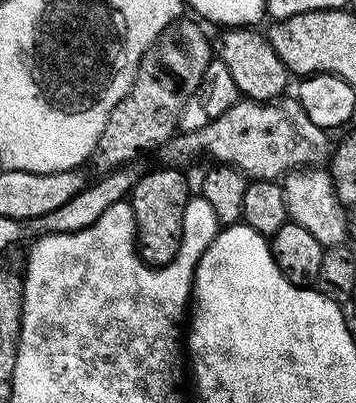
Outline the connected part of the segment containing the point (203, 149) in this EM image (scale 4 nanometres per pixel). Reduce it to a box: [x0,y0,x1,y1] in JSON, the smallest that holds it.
[156,96,332,180]

